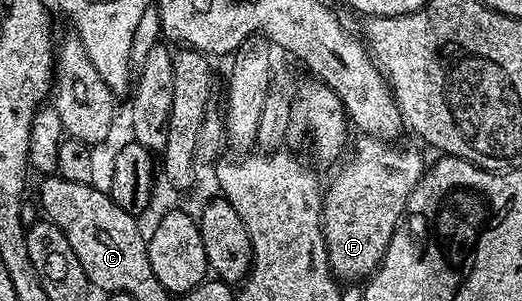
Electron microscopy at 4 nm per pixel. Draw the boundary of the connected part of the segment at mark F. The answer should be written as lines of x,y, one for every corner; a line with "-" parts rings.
359,136
356,139
356,142
354,139
350,143
345,157
338,163
339,171
332,176
328,186
326,183
323,194
323,235
327,259
331,265
331,273
336,279
347,284
358,283
375,273
376,266
389,248
389,240
393,232
399,227
399,222
403,218
407,197
413,192
416,184
423,179
425,173
423,158
415,150
402,150
401,147
395,146
399,144
382,138

